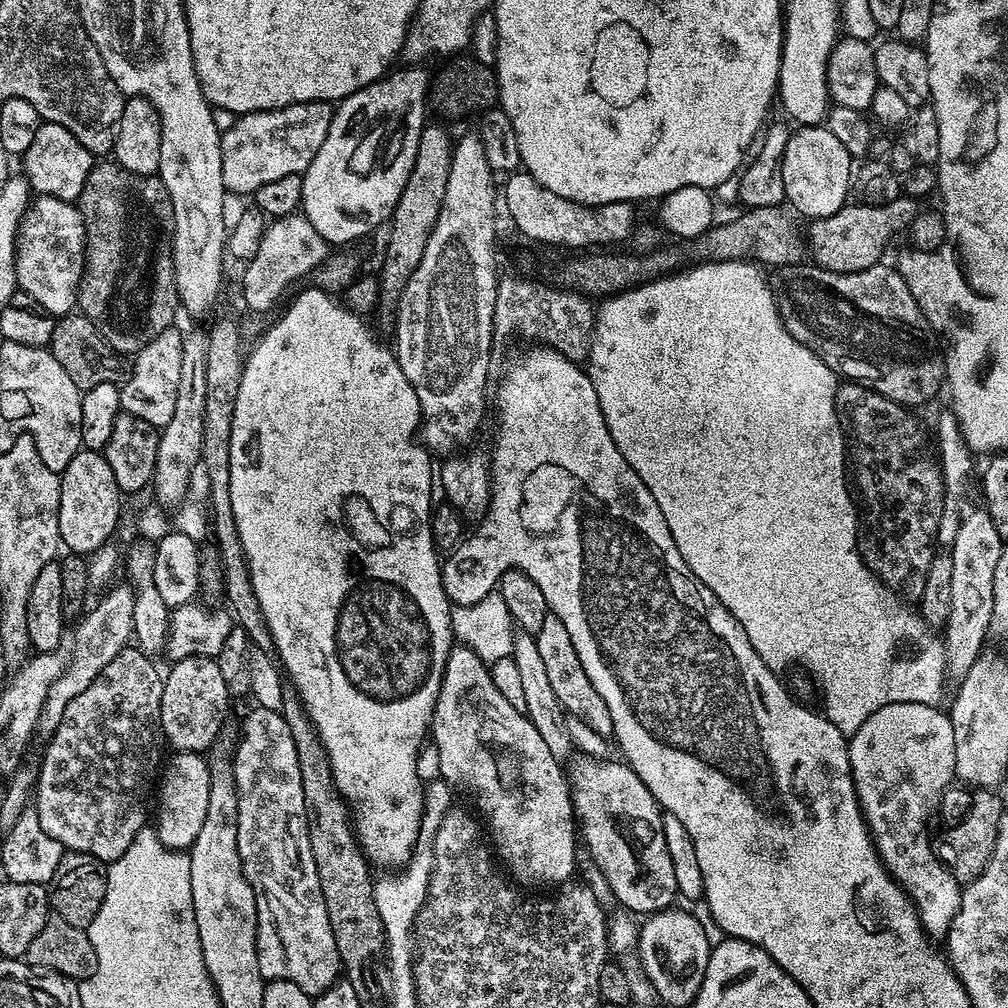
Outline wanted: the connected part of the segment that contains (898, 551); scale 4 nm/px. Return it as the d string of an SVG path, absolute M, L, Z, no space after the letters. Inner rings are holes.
M844 382L836 389L836 413L840 419L840 428L844 432L846 441L846 456L850 461L850 484L858 497L858 531L856 533L856 545L860 548L860 556L871 572L884 583L891 592L901 598L918 598L926 587L926 570L930 570L930 562L938 551L936 535L938 534L938 518L942 518L942 506L944 505L944 479L940 473L940 462L930 436L924 433L924 428L912 417L913 413L903 404L896 404L890 398L878 394L872 387L863 382Z

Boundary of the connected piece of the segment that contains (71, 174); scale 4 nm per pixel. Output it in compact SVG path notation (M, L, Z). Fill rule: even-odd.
M44 122L34 134L30 150L24 152L22 163L23 175L27 176L33 193L76 202L82 194L82 186L86 186L86 178L92 169L94 157L86 146L82 146L79 135L73 129L64 127L60 122Z

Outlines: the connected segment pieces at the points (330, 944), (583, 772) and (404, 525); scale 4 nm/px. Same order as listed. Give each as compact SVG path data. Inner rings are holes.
M259 706L253 707L253 712L244 720L240 728L240 741L236 744L236 757L230 761L233 782L236 784L236 798L238 808L236 810L236 834L240 866L244 876L252 884L256 895L256 949L258 950L258 970L264 981L285 980L294 982L313 998L323 994L335 980L341 975L340 955L338 946L334 946L334 930L330 930L330 914L326 914L326 898L322 898L322 886L318 882L318 870L314 866L314 854L310 850L310 834L306 822L306 802L302 794L302 773L298 770L298 753L294 750L294 738L290 734L290 726L280 717L279 712L268 710Z
M588 758L580 762L584 764L577 766L576 773L571 773L572 806L583 847L584 844L588 847L597 870L604 875L604 880L608 883L609 890L616 895L618 903L625 904L632 912L644 912L643 914L671 909L672 899L677 899L678 893L674 882L674 862L670 862L670 854L666 850L662 809L642 778L638 778L636 771L628 763L615 759Z
M320 286L308 288L305 292L300 292L296 296L296 301L289 306L284 312L281 320L276 320L268 328L268 333L261 338L256 344L256 349L247 353L244 362L244 373L242 374L242 386L238 386L238 402L234 406L234 430L230 430L230 499L234 508L234 519L237 523L238 536L241 538L242 550L245 551L246 562L249 566L250 578L253 582L254 593L258 596L259 605L262 606L262 613L265 614L266 624L269 626L270 634L273 635L274 646L276 647L275 655L286 673L287 679L298 690L322 742L326 746L326 754L330 758L330 766L334 770L334 782L338 790L344 796L350 805L350 811L354 817L354 827L356 835L360 841L360 847L363 848L365 856L369 861L376 862L380 860L384 864L402 864L412 854L412 847L416 844L416 839L422 836L422 817L424 814L422 784L416 777L416 751L420 748L420 743L426 740L430 732L430 723L432 720L432 710L436 705L440 682L444 677L444 666L448 661L448 654L454 647L454 637L452 634L452 613L450 611L450 601L444 595L442 578L440 570L442 567L441 557L438 555L438 549L432 541L432 513L434 503L432 504L432 484L434 488L434 464L432 468L433 457L429 449L418 439L418 433L422 428L420 418L420 403L418 394L414 394L414 386L402 374L402 366L398 366L396 353L391 347L388 348L372 333L372 328L367 324L369 322L363 315L352 312L346 303L341 302L333 293L327 292Z

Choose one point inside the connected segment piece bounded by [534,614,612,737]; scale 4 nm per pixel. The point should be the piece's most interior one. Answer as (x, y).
(575, 692)

